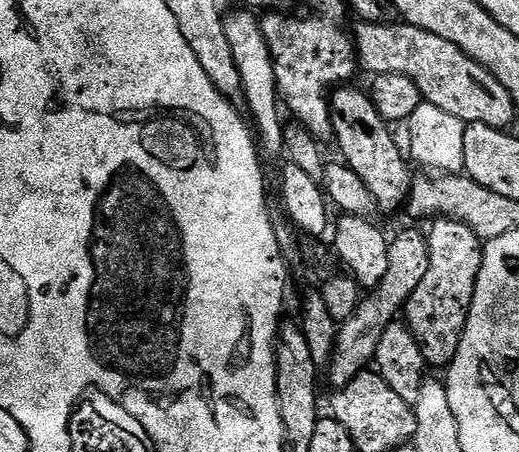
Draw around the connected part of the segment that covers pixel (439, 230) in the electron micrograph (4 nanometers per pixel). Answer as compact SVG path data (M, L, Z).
M441 217L431 222L432 230L427 230L430 265L418 283L418 291L410 295L406 306L406 326L420 348L420 356L432 365L447 367L452 364L460 346L466 327L468 312L476 290L476 276L482 267L484 245L466 223L449 217Z

